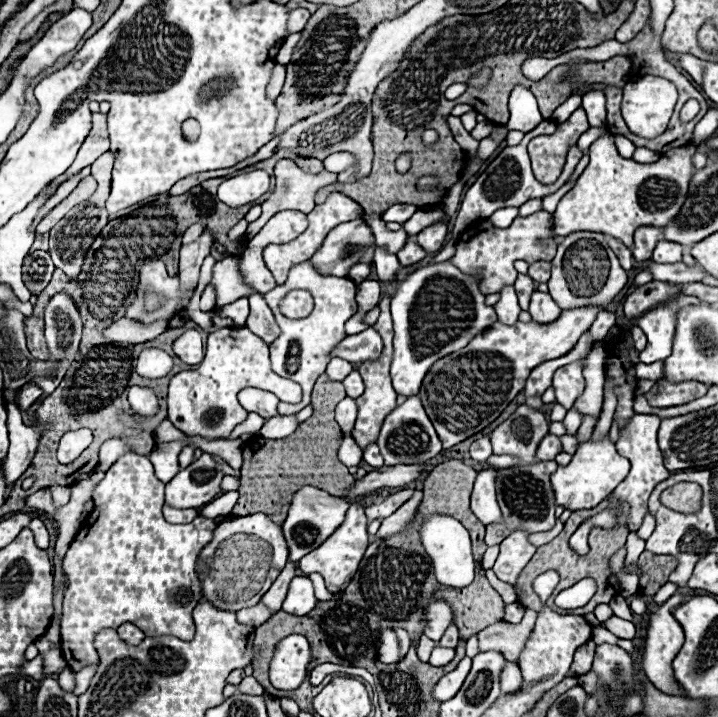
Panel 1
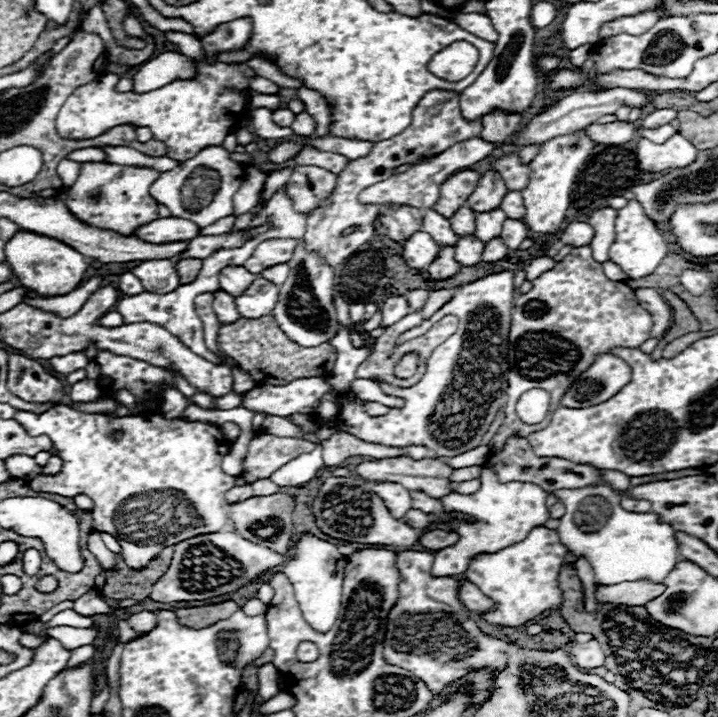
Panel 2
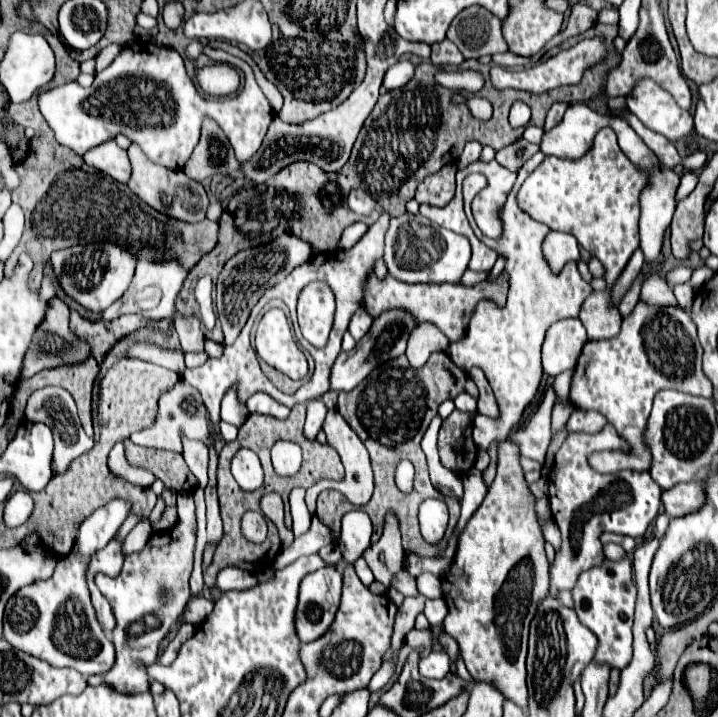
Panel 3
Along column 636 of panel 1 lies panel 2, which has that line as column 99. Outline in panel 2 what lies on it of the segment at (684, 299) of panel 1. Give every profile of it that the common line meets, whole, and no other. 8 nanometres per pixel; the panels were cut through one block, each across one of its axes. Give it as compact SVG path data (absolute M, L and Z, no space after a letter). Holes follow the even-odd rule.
M108 310L104 316L98 318L98 326L114 328L115 326L122 326L124 316L118 310Z

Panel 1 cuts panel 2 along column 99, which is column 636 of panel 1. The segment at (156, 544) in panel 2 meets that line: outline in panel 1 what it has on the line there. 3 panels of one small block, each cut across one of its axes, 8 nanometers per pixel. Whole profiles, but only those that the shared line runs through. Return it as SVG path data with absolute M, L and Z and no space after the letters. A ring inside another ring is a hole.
M634 414L630 418L630 422L620 430L620 436L616 440L616 448L618 452L630 460L632 468L628 472L628 476L624 478L622 484L616 486L616 490L612 492L612 496L616 500L624 500L630 504L630 518L628 518L628 528L630 532L636 532L642 524L642 518L646 514L646 506L648 506L648 496L654 490L656 484L660 484L662 480L666 480L670 476L670 472L664 468L662 464L662 452L658 448L656 442L656 432L660 426L660 418L656 414Z

